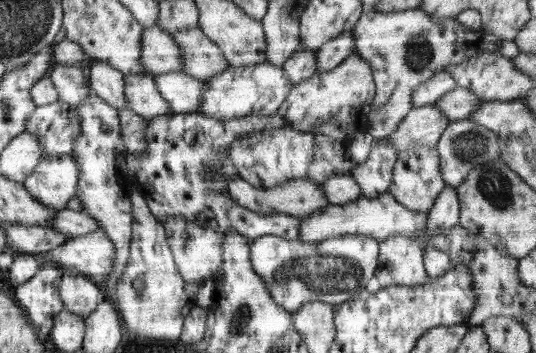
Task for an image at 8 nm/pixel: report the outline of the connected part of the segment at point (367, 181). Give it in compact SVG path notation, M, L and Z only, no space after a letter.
M386 137L374 141L368 159L351 171L361 188L361 196L377 198L391 185L397 150Z

